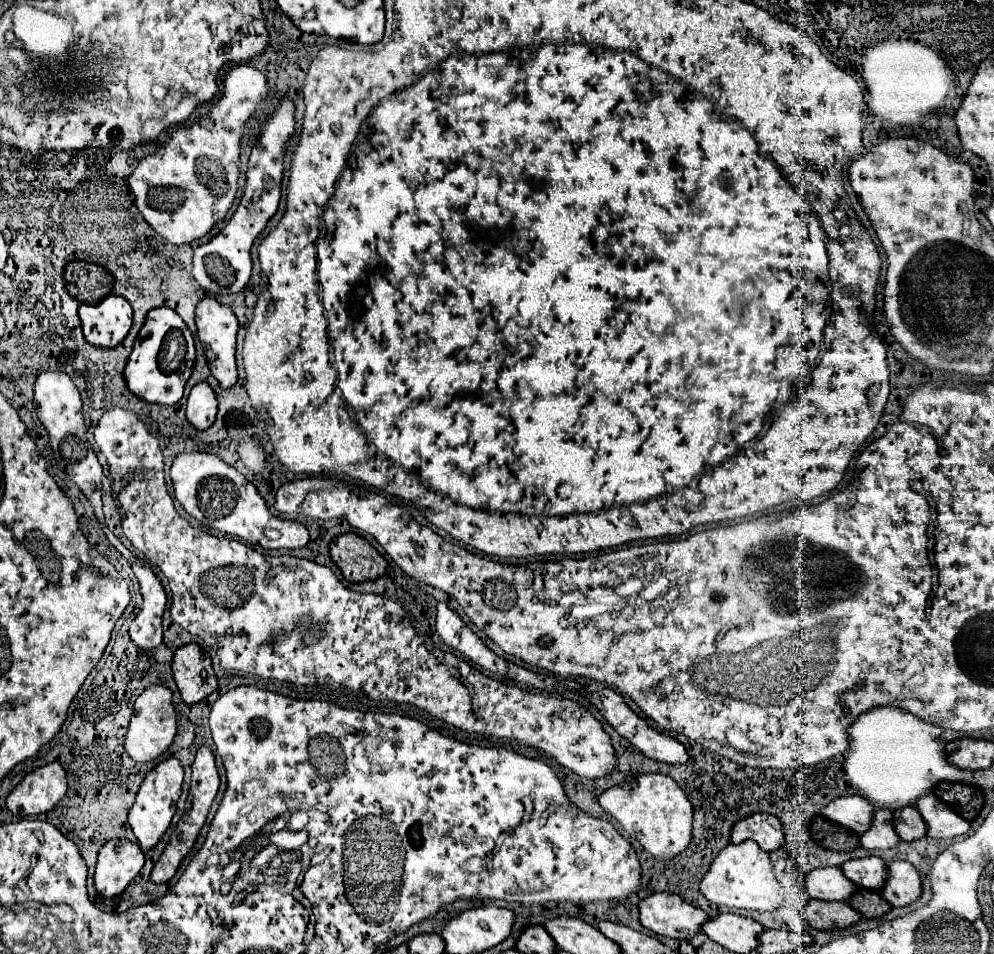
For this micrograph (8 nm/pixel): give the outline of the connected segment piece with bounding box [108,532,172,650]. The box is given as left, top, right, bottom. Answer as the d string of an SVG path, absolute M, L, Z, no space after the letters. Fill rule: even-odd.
M117 532L114 534L121 540L121 542L118 540L118 538L116 538L116 536L112 536L112 534L108 534L108 540L110 540L110 544L112 544L112 546L114 546L114 548L116 548L116 550L118 550L118 552L120 552L120 554L122 554L122 556L124 556L124 558L126 558L126 560L130 563L132 572L136 574L142 598L144 598L144 602L142 602L142 610L138 612L138 616L136 616L136 618L134 618L134 622L130 624L130 638L132 638L132 642L134 642L136 646L140 646L140 648L144 648L144 650L152 650L152 648L156 648L156 646L162 642L162 620L163 625L170 625L170 605L172 603L172 592L170 589L167 589L166 585L168 584L168 581L162 574L161 570L156 565L150 563L149 566L149 564L146 564L144 560L140 560L138 556L134 556L137 549L134 548L132 543L124 536L122 532ZM156 576L161 580L164 588Z

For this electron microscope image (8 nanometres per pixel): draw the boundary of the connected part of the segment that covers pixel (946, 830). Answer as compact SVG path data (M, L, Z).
M936 794L920 796L916 808L928 826L926 834L932 838L956 838L966 834L970 828L968 820L958 816L948 804L942 804Z

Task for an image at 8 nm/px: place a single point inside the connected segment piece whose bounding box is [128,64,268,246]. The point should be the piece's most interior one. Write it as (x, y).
(178, 190)

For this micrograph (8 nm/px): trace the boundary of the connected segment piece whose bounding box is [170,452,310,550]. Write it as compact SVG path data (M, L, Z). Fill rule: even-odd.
M182 452L174 460L170 476L174 482L176 500L208 530L218 530L264 550L300 550L310 542L310 534L300 522L272 516L258 490L236 468L224 464L218 456L206 452Z

